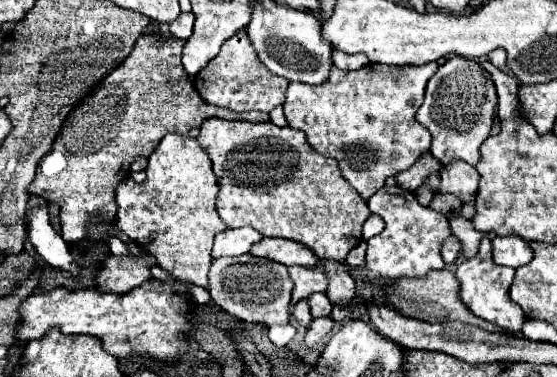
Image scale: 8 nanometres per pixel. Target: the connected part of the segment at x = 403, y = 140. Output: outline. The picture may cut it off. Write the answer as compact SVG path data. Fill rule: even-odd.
M432 61L432 63L426 63L426 65L406 65L406 67L400 67L400 65L366 65L366 67L362 67L362 69L358 69L358 71L342 71L342 69L338 69L336 65L332 65L332 69L330 69L330 75L328 75L328 79L324 81L324 83L320 83L320 85L306 85L306 83L290 83L290 87L288 87L288 91L286 91L286 103L284 103L284 115L286 115L286 119L288 119L288 125L290 127L294 127L294 129L300 129L300 131L304 131L306 133L306 139L308 139L308 143L320 153L320 155L326 155L326 157L332 157L332 159L336 159L338 161L338 167L340 167L340 171L342 171L342 175L344 175L344 179L358 191L358 195L364 199L364 201L368 201L378 189L382 189L384 187L384 181L386 181L386 177L388 175L398 175L400 171L404 171L404 169L408 169L410 165L414 165L414 161L422 155L422 153L426 153L428 149L430 149L430 133L428 133L428 129L426 127L422 127L416 119L414 119L414 113L416 113L416 109L418 109L418 105L422 105L422 97L424 97L424 87L426 87L426 83L428 83L428 79L436 73L436 69L438 69L438 65Z

